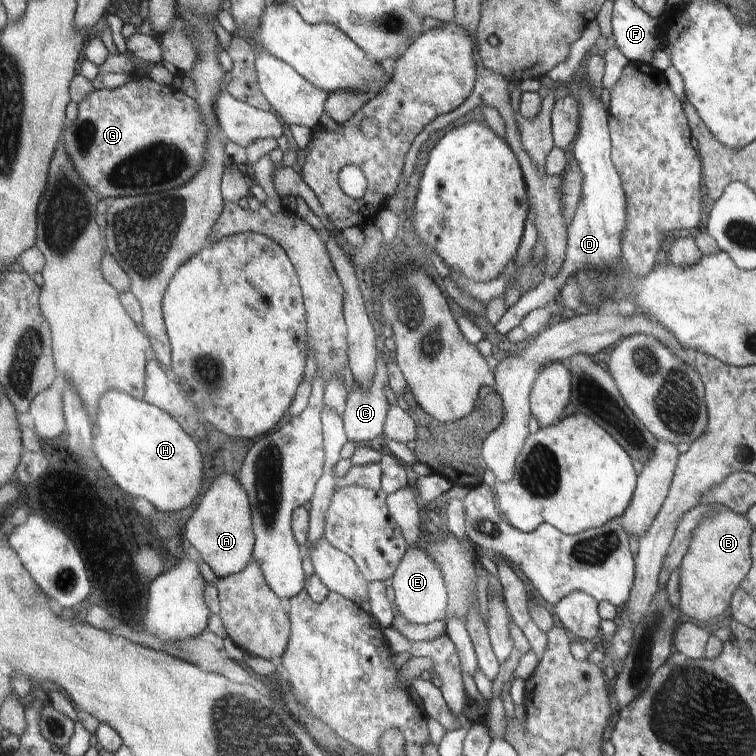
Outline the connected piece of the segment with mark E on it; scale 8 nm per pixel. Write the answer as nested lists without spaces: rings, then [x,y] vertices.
[[[423,547],[410,548],[392,579],[392,587],[396,595],[395,607],[401,616],[412,624],[426,625],[436,620],[443,621],[447,616],[449,605],[448,585],[443,576],[439,566],[425,554]]]

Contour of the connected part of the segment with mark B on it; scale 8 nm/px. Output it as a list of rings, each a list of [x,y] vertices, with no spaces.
[[[723,504],[711,505],[711,514],[701,518],[693,528],[691,542],[676,569],[678,576],[678,613],[683,613],[692,622],[721,622],[727,618],[729,600],[737,586],[751,568],[749,538],[753,528],[741,514],[733,514]]]

